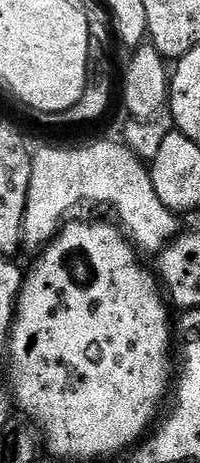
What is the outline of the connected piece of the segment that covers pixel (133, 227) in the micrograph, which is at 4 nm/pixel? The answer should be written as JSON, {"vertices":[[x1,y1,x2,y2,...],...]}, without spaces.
{"vertices":[[97,140,82,148,41,148,32,153,21,248,32,254,40,253,57,235,63,221,70,215,68,212,80,204,106,204,113,208,116,223,127,233,134,249,142,253,160,253,179,232,178,213,168,209,155,194,146,161,126,148,124,143]]}

